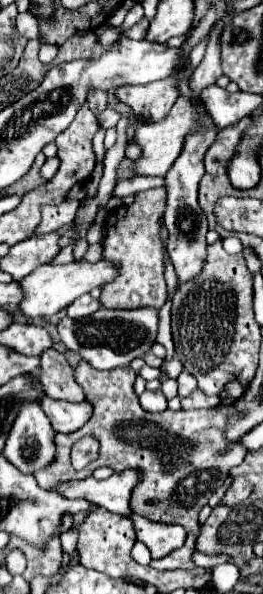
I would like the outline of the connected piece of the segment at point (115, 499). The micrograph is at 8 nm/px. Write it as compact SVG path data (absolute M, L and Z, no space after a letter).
M123 471L103 481L87 477L85 481L65 483L59 485L55 491L59 491L69 499L87 499L119 515L131 515L129 499L131 499L131 489L135 489L137 483L139 483L139 471Z

